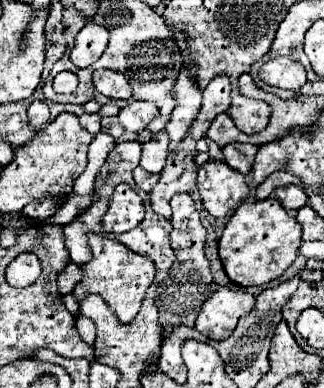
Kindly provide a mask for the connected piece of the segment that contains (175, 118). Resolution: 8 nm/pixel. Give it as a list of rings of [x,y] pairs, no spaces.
[[[186,64],[176,80],[174,92],[176,92],[176,108],[172,112],[170,122],[166,124],[166,132],[170,136],[170,150],[176,148],[176,144],[184,138],[184,132],[188,132],[188,124],[192,124],[202,104],[202,92],[196,88],[196,82],[192,82]]]

